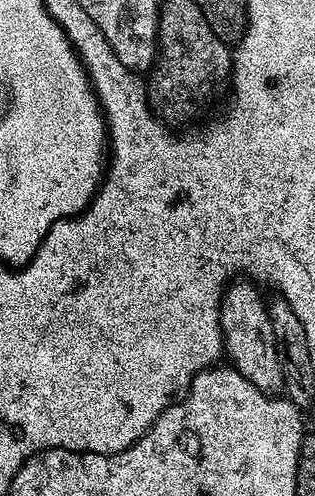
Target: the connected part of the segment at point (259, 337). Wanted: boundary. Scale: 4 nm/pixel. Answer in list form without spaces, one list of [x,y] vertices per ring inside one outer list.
[[[233,281],[220,300],[220,331],[224,337],[224,354],[232,369],[246,376],[250,384],[265,392],[279,391],[284,385],[284,373],[280,352],[276,349],[274,328],[270,324],[268,302],[256,291],[259,289],[251,281],[240,281]]]

